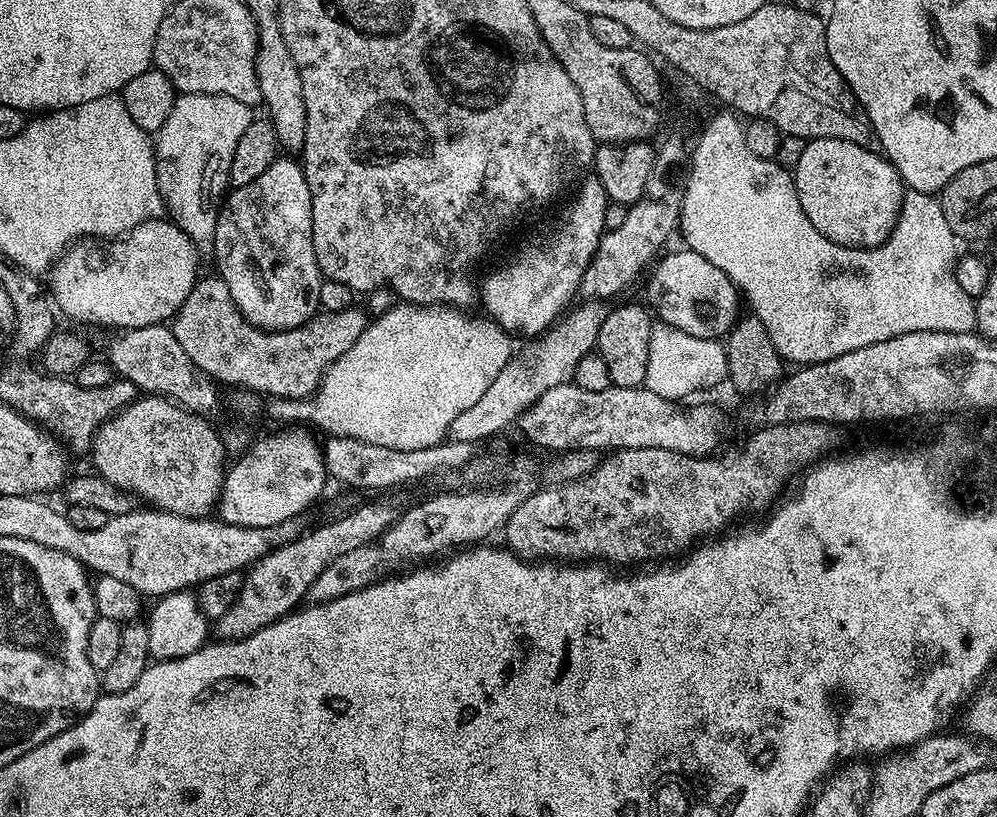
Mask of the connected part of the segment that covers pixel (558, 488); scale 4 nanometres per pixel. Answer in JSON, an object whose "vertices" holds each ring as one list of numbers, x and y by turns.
{"vertices":[[806,420,801,424,770,424,755,429,751,433,752,437,749,440,742,441,736,450,724,452,721,456,718,456,719,454,687,456,686,454,676,453,674,450,622,448,605,455,604,457,608,457,605,460,603,457,597,463,596,469,582,478,568,480,564,484,553,483,551,486,548,486,552,488,544,488,541,492,540,489,533,491,532,496,526,498,526,502,522,502,522,506,518,506,518,510,514,510,514,514,510,514,507,524,502,529,502,536,508,539,506,544,511,551,515,552,518,556,524,557,525,560,533,562,607,562,609,565,632,564,635,560,652,560,648,562,656,562,659,561,656,560,659,556,672,556,675,552,682,551,681,553,683,553,685,550,691,549,697,542,711,537,708,536,711,532,716,532,715,534,723,533,727,529,724,527,743,508,765,507,764,509,767,509,777,499,776,492,783,490,784,483,792,475,795,477,801,470,807,469,821,458,827,457,833,451,833,449,831,450,832,432,834,432,833,425,822,424,815,420]]}

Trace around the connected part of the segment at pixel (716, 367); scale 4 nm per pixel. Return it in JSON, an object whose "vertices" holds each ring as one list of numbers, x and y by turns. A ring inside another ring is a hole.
{"vertices":[[653,323,643,387,660,394,662,398,680,402,683,396,692,396,703,388,725,383,727,374,728,353,719,339,694,338,669,324]]}

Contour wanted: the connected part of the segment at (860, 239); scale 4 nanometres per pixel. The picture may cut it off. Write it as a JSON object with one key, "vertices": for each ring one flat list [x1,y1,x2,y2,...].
{"vertices":[[818,138,817,140,807,141,802,156,798,159,794,169,794,179,796,181,798,202,802,202,802,210,806,210,806,218,810,218,810,223,814,225,814,230,818,230,818,234,825,236,830,242,841,244,847,248,877,248,882,242,886,242,886,238,894,230,896,219,899,218,900,210,904,206,906,185,904,181,901,180,898,170,892,163,881,155,880,152,871,152,862,146,854,146,854,142,846,142,838,138]]}

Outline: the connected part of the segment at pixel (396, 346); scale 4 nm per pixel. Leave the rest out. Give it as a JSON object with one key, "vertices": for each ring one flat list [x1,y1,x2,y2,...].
{"vertices":[[399,302,388,313,373,319,364,329,362,338,358,338,358,342,354,342,354,346,350,346,350,350,346,350,346,354,342,354,342,358,335,360,325,372,320,387,316,389,314,399,311,401,311,404,313,403,313,422,324,431,324,434,358,438,362,442,370,442,374,446,390,446,390,450,422,450,441,443,447,437,450,422,454,422,454,418,458,418,458,414,470,410,470,406,474,406,474,402,478,402,478,398,482,398,482,394,486,394,490,382,494,382,494,378,498,378,498,374,502,374,502,366,506,366,514,355,513,337,505,332,499,324,486,318,479,320,476,316,468,315,472,314,442,304]]}

